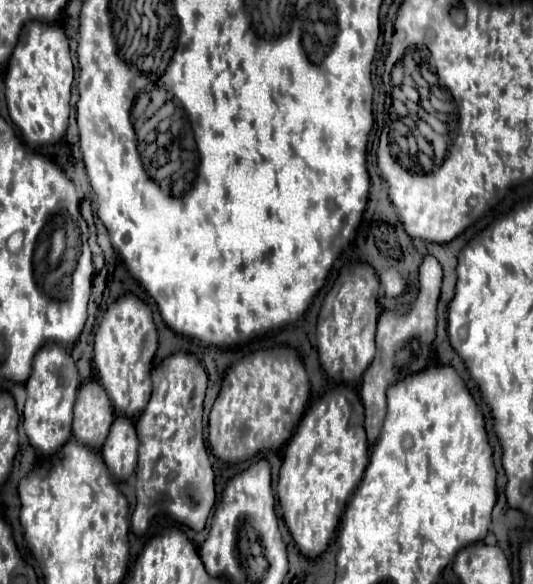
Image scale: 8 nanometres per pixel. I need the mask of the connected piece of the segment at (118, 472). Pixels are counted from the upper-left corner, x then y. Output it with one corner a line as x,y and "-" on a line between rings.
118,413
106,443
100,449
106,467
116,479
128,479
134,473
138,461
138,447
139,440
134,421

